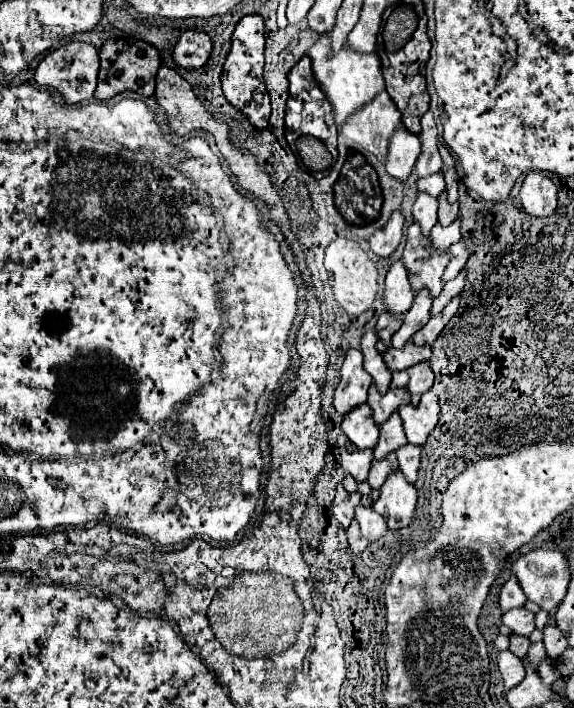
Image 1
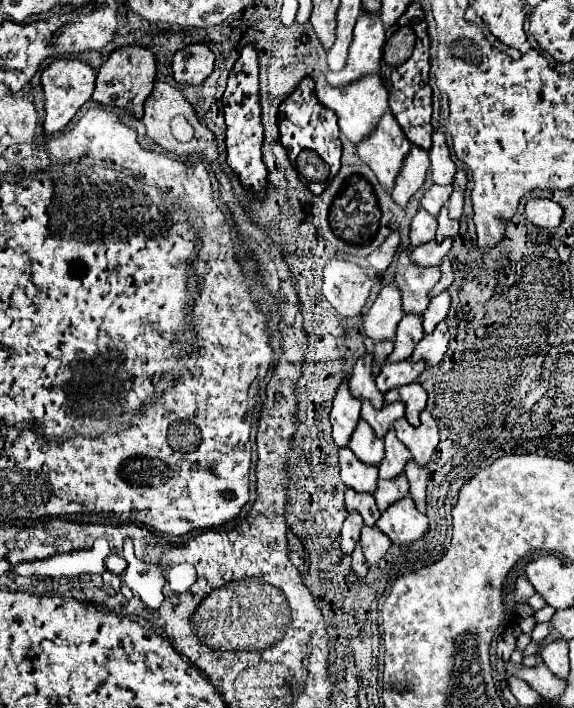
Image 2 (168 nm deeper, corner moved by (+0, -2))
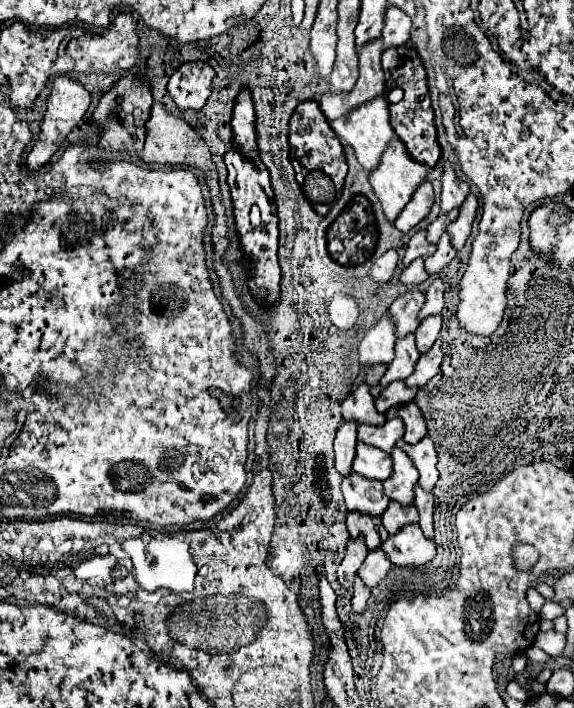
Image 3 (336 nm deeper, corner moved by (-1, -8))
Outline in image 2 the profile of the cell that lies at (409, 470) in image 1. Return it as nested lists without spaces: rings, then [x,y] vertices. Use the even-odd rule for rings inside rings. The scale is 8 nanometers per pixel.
[[[409,461],[405,467],[405,475],[411,485],[411,497],[421,513],[425,513],[425,499],[427,499],[427,481],[429,481],[429,471],[423,467],[417,467],[417,463]]]

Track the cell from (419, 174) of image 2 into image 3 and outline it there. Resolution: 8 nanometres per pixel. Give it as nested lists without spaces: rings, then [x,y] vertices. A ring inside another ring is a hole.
[[[424,179],[418,189],[414,191],[412,199],[408,201],[408,205],[402,209],[402,213],[398,215],[398,219],[394,221],[394,225],[402,231],[402,233],[408,233],[414,225],[418,225],[428,213],[430,213],[430,207],[434,203],[434,191],[432,191],[432,185],[428,179]]]

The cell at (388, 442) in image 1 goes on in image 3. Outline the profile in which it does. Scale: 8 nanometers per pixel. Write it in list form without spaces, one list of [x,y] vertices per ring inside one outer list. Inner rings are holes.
[[[398,447],[392,449],[392,459],[394,467],[392,475],[384,481],[384,493],[402,505],[408,505],[414,499],[412,489],[418,481],[418,471],[414,469],[410,457],[406,457],[406,453],[402,453],[402,449]]]

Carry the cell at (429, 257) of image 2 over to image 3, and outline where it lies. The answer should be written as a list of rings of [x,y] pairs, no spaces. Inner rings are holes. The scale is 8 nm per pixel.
[[[418,257],[418,259],[414,259],[414,261],[402,271],[400,283],[404,283],[404,285],[420,285],[420,283],[424,283],[428,277],[430,277],[430,275],[428,275],[428,271],[424,269],[424,259]]]

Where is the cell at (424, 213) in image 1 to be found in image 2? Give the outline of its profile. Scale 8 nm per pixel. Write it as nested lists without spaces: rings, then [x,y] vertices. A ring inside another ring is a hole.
[[[419,209],[415,219],[411,221],[411,247],[433,241],[435,239],[435,229],[437,229],[435,217],[429,215],[425,209]]]

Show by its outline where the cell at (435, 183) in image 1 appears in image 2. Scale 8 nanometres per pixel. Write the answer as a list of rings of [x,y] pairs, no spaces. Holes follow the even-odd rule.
[[[433,185],[433,187],[425,193],[425,197],[423,197],[423,201],[421,201],[423,209],[425,209],[429,215],[437,217],[439,211],[441,211],[441,207],[447,205],[451,191],[453,191],[451,185]]]

